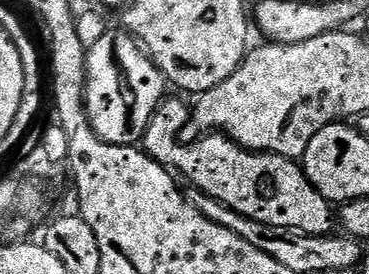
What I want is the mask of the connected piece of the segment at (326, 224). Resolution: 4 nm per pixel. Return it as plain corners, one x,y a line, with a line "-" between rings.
163,100
159,105
154,118
148,123
144,138
145,152
155,161
179,174
182,172
193,188
207,193
221,205
248,219
256,219
256,223
294,229
308,235
327,235
333,230
330,228
336,225
336,213
331,202
316,191
306,177
305,168
297,160
275,153
254,153
251,149
241,149
235,141
217,131
202,135
191,149
174,145
174,133
180,132
186,121
188,125
192,113
184,102
170,100

